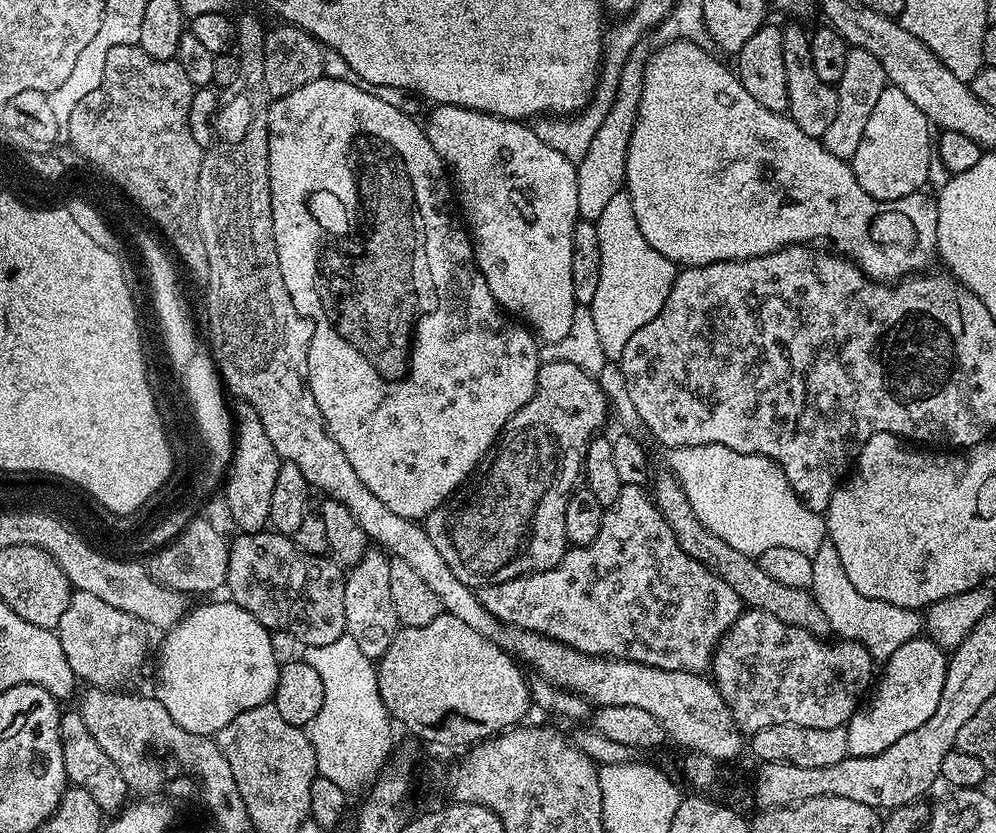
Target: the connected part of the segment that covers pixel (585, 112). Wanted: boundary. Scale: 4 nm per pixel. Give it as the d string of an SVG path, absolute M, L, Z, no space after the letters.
M631 12L627 14L631 16L632 20L625 15L619 21L620 25L613 32L611 29L604 41L604 54L596 81L596 90L579 115L567 122L553 122L548 118L540 118L535 121L534 127L538 138L542 138L542 142L546 142L546 146L558 150L558 154L562 154L567 160L578 162L582 158L586 158L586 150L590 150L590 141L593 140L594 134L598 134L598 126L602 126L602 118L606 118L606 114L610 114L610 106L616 97L616 91L620 85L620 75L624 69L624 63L628 60L628 55L645 43L646 38L640 35L640 24L636 24L636 16Z

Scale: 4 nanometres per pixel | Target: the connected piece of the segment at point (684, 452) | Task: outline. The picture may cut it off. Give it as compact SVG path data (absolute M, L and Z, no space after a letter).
M721 444L670 448L666 455L667 471L673 472L678 478L698 522L702 522L706 530L718 534L718 538L722 538L726 546L734 546L734 550L742 550L742 554L753 558L778 546L786 546L786 550L802 550L802 554L812 557L826 539L825 517L807 508L796 497L794 490L788 485L786 474L782 474L782 470L766 457L735 452Z

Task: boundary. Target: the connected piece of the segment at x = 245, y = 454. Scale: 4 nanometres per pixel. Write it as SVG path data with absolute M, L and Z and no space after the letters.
M235 401L234 421L235 452L226 473L228 489L224 492L225 498L228 499L228 512L240 532L262 532L269 527L270 498L274 495L274 482L278 479L282 461L266 435L266 426L262 426L258 410L254 410L250 402Z

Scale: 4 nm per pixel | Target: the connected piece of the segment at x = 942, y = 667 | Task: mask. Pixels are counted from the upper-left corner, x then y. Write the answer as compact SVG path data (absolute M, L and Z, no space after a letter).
M917 638L890 654L882 668L884 673L881 676L879 673L875 681L872 701L870 696L867 703L848 719L846 727L851 755L873 756L886 750L886 746L894 746L902 734L918 730L918 726L938 710L938 698L942 698L942 686L946 682L948 656L931 638Z

